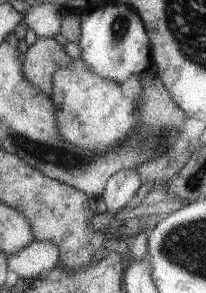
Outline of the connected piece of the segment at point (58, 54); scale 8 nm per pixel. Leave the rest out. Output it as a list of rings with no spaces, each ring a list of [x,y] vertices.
[[[38,38],[25,53],[23,73],[30,84],[50,97],[53,93],[53,74],[60,67],[72,65],[74,61],[55,38]]]

